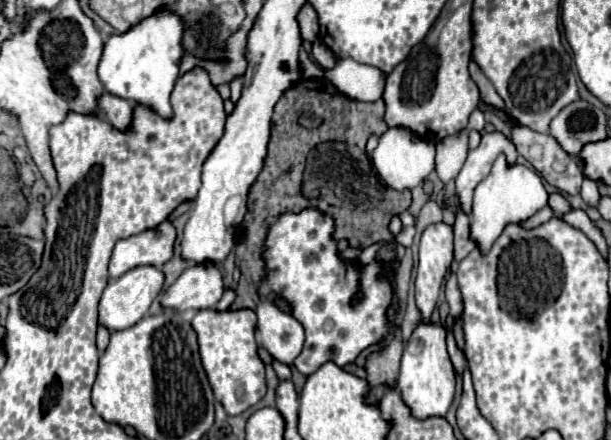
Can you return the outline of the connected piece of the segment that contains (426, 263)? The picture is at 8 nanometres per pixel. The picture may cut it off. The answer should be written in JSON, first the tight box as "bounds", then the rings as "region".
{"bounds":[415,223,453,323],"region":[[[445,223],[429,225],[419,243],[419,267],[415,279],[415,301],[421,323],[431,321],[443,277],[453,261],[453,227]]]}

